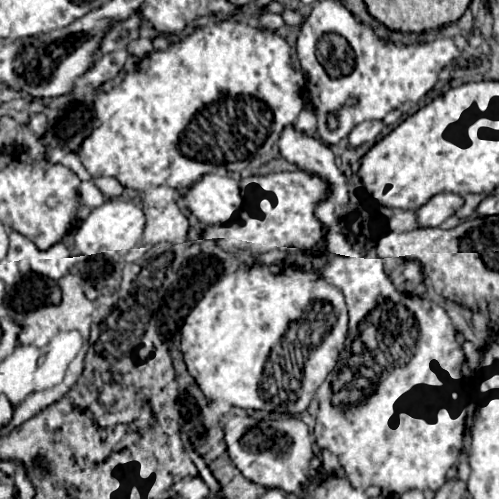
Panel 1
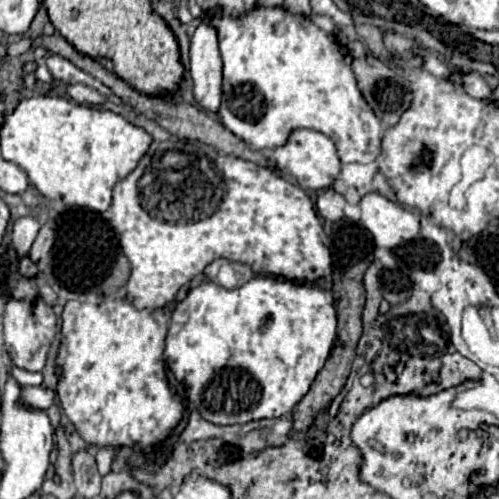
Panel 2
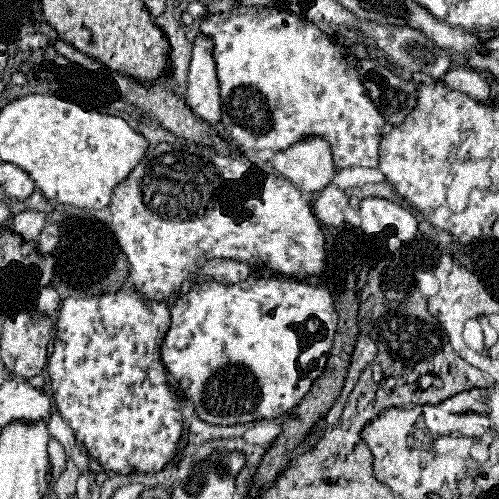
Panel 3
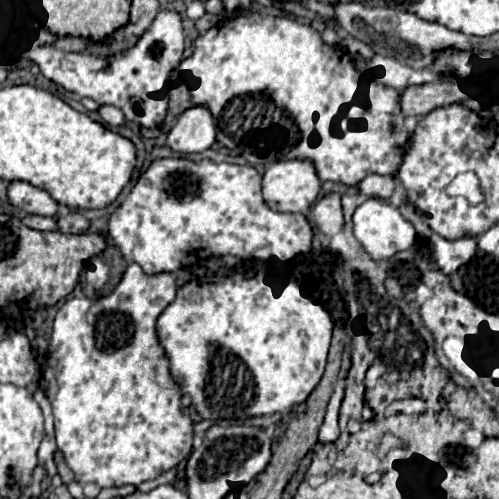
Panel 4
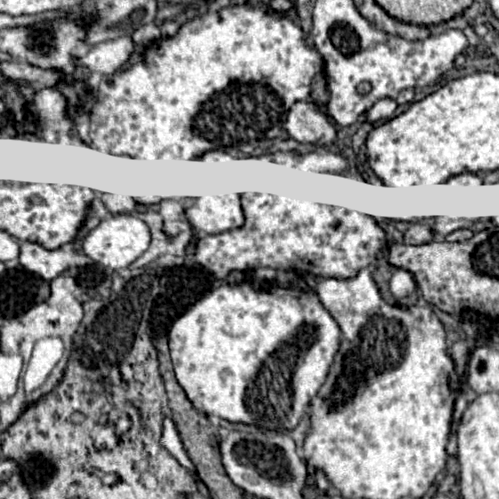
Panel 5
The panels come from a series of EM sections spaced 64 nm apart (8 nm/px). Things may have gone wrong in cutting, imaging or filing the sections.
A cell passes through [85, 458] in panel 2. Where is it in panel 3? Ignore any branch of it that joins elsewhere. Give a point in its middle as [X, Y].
[87, 492]

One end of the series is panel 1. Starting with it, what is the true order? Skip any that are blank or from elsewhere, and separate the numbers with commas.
1, 5, 4, 3, 2

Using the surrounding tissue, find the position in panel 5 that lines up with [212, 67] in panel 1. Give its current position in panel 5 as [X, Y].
[223, 55]

